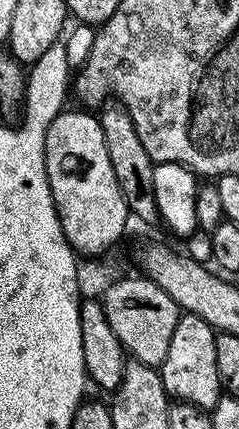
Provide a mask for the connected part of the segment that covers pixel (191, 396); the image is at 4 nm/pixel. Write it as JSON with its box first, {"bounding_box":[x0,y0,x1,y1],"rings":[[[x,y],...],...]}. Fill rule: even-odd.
{"bounding_box":[159,314,223,409],"rings":[[[182,314],[175,325],[175,334],[171,337],[171,345],[167,348],[167,357],[159,368],[170,400],[189,403],[192,407],[211,409],[223,397],[219,369],[215,365],[215,341],[218,332],[214,331],[203,317]]]}

